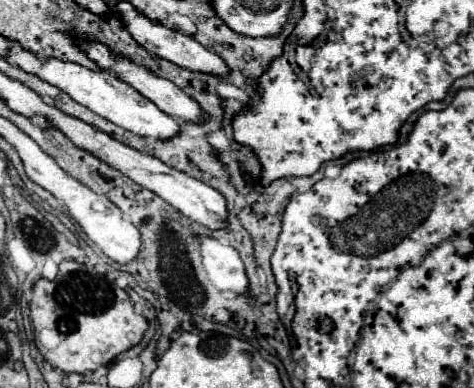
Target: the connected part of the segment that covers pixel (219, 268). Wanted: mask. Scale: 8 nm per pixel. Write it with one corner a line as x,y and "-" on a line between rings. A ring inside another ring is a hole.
199,237
199,251
203,257
203,267
217,289
247,293
243,261
229,243
213,237

